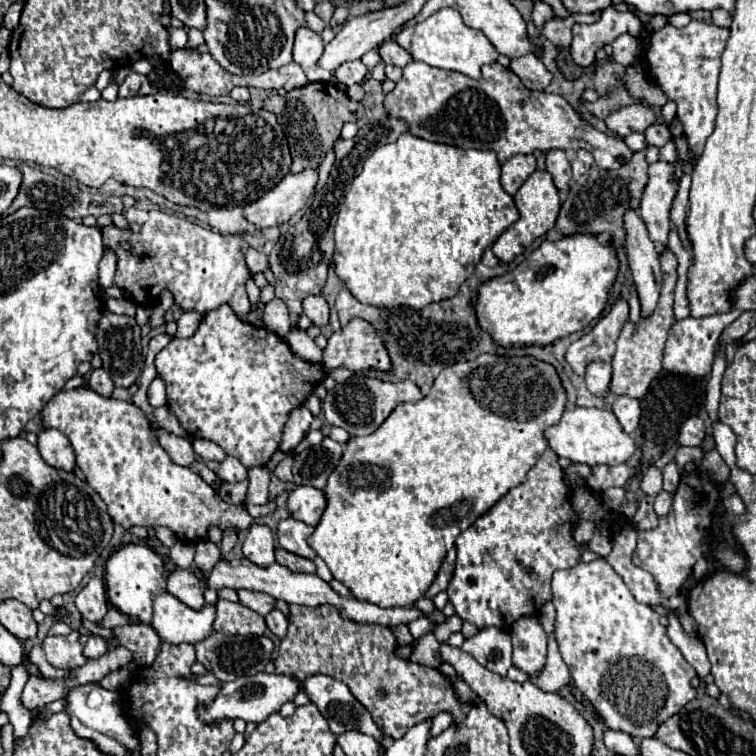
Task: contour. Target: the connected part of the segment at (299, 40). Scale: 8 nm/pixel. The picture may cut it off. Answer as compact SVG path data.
M300 28L296 32L296 42L294 42L294 62L302 66L310 82L330 82L332 72L322 70L318 66L318 58L322 56L324 50L324 40L320 34L312 32L310 28Z

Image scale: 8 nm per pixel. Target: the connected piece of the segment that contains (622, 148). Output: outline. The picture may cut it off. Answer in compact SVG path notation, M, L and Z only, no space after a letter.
M410 62L404 68L402 80L396 84L396 88L386 94L386 110L390 116L404 118L410 124L410 132L418 138L442 142L442 144L454 144L460 148L478 148L478 150L494 150L498 154L500 164L504 164L512 154L530 154L534 150L550 150L550 148L584 148L594 154L594 160L598 168L602 170L616 170L624 162L630 160L632 150L614 136L606 136L604 132L590 126L586 120L580 118L580 114L560 96L560 94L546 94L538 90L528 90L520 78L510 70L504 68L498 62L482 66L482 78L472 80L460 72L432 68L422 62Z

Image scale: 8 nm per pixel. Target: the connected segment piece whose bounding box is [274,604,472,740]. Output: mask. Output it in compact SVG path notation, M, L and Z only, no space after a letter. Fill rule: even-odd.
M322 604L322 606L290 606L290 626L288 626L288 634L286 638L280 642L278 648L278 656L274 660L276 666L276 674L286 674L292 676L296 680L304 680L308 676L314 674L328 674L334 678L340 678L350 692L354 694L354 698L372 714L376 726L382 730L382 734L386 738L402 738L410 726L416 726L418 722L424 720L432 720L436 714L440 712L450 712L452 714L452 726L460 726L466 718L466 714L470 712L472 704L466 704L458 698L458 694L454 692L452 682L438 670L438 668L428 668L416 662L410 662L408 658L400 658L396 656L396 638L392 634L390 628L380 626L380 624L358 624L354 620L342 618L342 612L330 604ZM376 670L386 672L386 678L382 678L380 684L372 684L372 680L368 680L368 672L376 672Z

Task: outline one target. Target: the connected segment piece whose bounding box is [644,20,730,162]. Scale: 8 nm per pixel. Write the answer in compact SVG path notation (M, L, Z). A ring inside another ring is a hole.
M692 20L686 28L674 28L666 24L664 28L652 32L646 42L646 62L650 76L662 88L668 100L676 102L676 116L682 122L684 138L688 142L690 162L696 162L704 150L706 138L714 132L714 122L718 114L716 104L716 72L720 72L720 56L728 42L730 30L702 20Z

